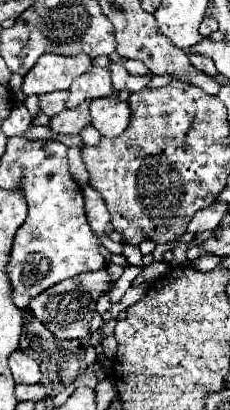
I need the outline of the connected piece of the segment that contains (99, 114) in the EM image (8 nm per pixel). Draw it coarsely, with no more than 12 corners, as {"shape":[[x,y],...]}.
{"shape":[[118,94],[90,104],[92,126],[120,136],[130,124],[130,104]]}

